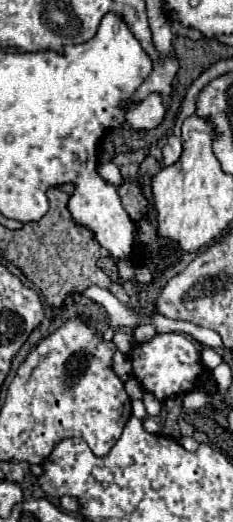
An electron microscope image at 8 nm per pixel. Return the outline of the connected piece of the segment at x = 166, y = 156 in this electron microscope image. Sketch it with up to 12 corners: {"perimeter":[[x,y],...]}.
{"perimeter":[[169,135],[163,163],[173,165],[183,151],[181,139]]}

